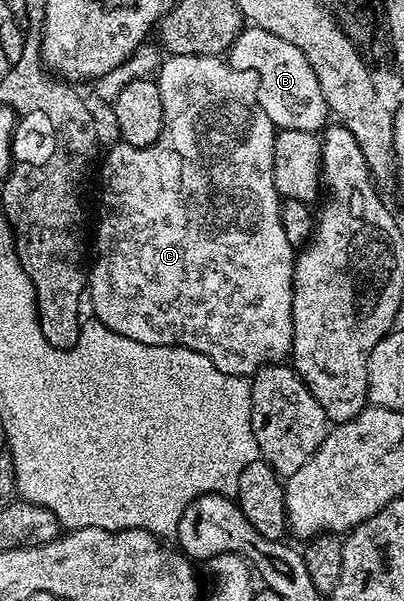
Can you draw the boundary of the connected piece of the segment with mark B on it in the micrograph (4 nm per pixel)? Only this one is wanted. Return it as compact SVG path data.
M247 26L231 43L229 63L236 72L252 72L259 79L255 96L253 92L254 103L274 122L276 129L318 133L328 123L329 109L313 66L309 66L305 54L301 54L293 42L285 42L285 38L269 34L269 30Z

